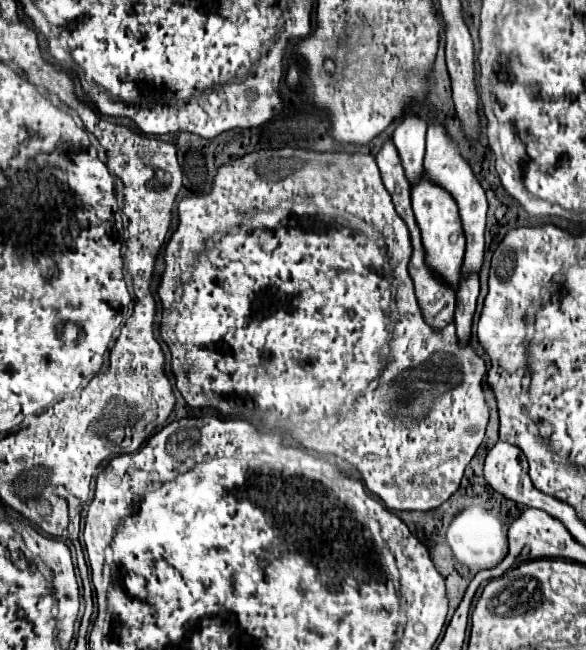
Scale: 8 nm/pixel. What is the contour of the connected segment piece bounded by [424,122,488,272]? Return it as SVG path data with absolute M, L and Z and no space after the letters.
M436 122L428 126L428 134L426 134L424 172L430 172L430 180L434 180L434 184L442 184L442 188L446 188L458 204L458 212L460 212L460 220L462 220L462 228L466 236L466 256L464 256L462 270L480 272L482 260L484 260L484 228L486 228L486 210L488 210L486 194L482 186L478 184L478 180L474 178L468 162L460 156L456 144L450 140L446 130Z

